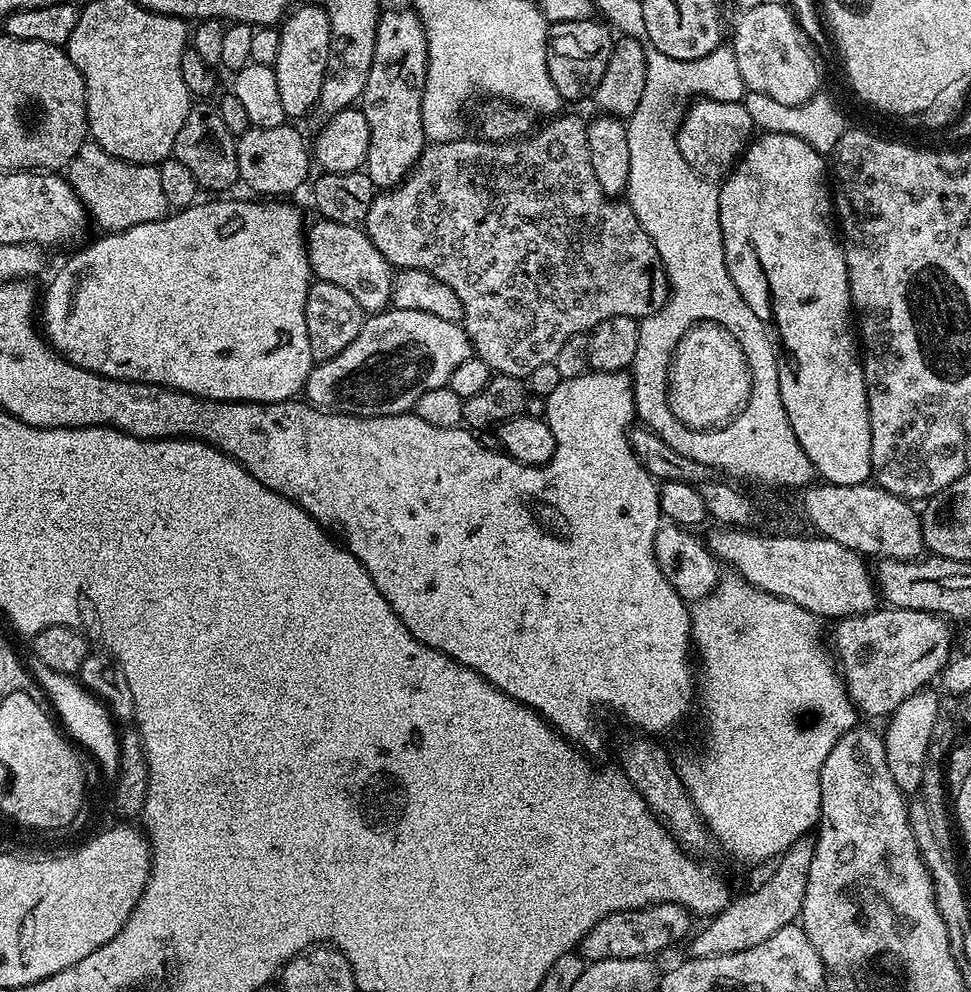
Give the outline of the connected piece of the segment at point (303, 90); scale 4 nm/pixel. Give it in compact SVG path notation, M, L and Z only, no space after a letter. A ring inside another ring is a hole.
M308 2L301 8L293 7L285 15L278 31L278 58L274 65L278 78L278 95L282 102L285 117L304 116L311 108L320 103L322 82L328 73L328 55L330 54L330 18L314 2Z

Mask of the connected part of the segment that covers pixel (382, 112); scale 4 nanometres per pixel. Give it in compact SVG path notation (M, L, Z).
M411 7L408 8L392 8L381 11L380 18L376 22L376 37L374 38L374 62L370 62L370 78L366 78L366 90L360 95L358 107L360 111L366 114L366 122L370 125L370 150L364 159L363 171L367 172L370 182L377 190L387 190L395 188L408 177L409 170L416 165L416 159L421 156L426 147L424 139L424 127L422 126L422 114L420 107L422 106L422 94L424 93L424 83L426 82L426 74L428 73L428 47L426 46L426 34L424 27L415 11Z

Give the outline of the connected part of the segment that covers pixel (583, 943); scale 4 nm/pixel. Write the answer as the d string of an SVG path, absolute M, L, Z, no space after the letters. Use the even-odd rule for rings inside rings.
M647 904L645 908L627 908L621 912L611 912L603 916L581 938L578 952L588 962L652 958L655 957L655 952L664 952L667 948L674 947L679 940L687 941L693 931L692 923L692 913L680 904Z

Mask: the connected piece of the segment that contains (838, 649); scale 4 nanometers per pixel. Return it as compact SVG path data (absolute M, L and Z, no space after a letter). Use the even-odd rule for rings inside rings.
M880 606L865 616L845 616L837 619L835 624L830 648L848 688L848 696L863 715L865 712L868 716L891 717L892 712L898 710L898 706L902 706L906 698L910 698L910 694L931 685L928 683L943 673L945 664L954 652L954 634L952 638L951 628L953 625L935 612Z

